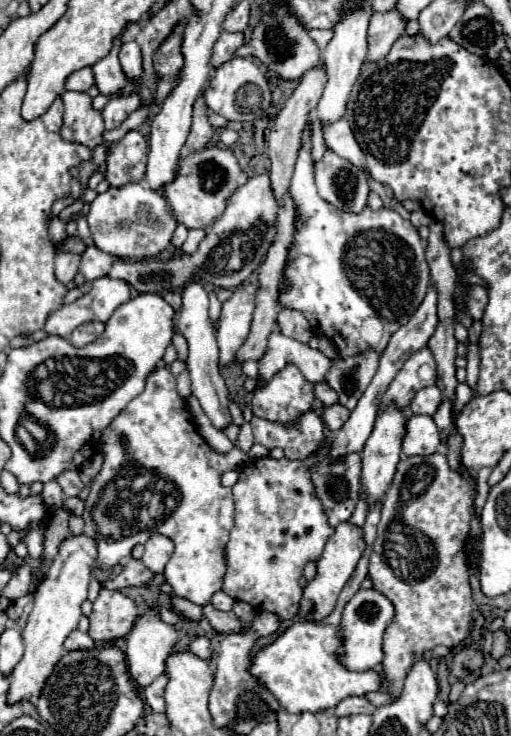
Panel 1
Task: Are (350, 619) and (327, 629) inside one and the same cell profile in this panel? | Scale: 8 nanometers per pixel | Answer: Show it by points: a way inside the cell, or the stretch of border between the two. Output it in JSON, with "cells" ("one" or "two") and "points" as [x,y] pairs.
{"cells":"two","points":[[362,587],[344,605],[343,613],[340,613],[339,643],[336,645],[335,654],[336,659],[348,671],[374,670]]}

